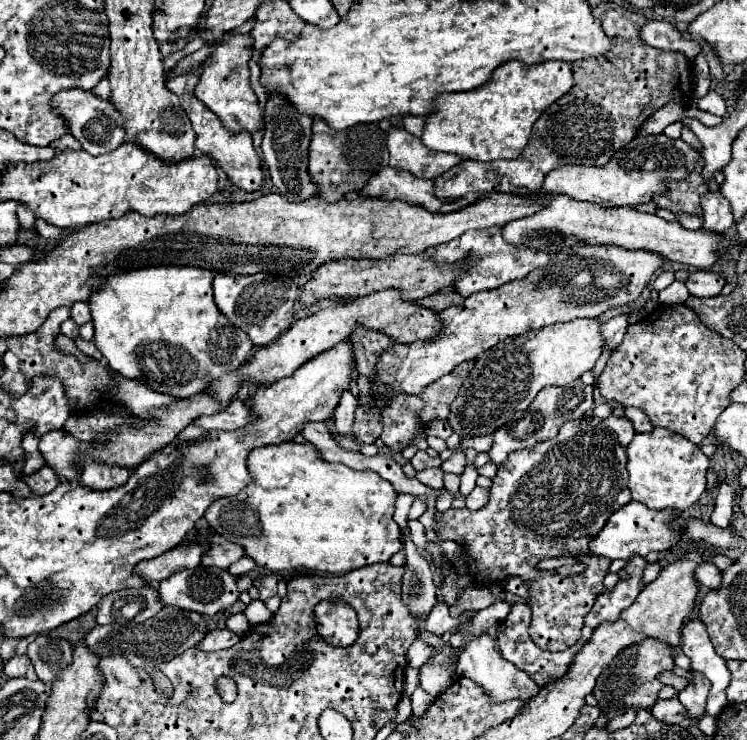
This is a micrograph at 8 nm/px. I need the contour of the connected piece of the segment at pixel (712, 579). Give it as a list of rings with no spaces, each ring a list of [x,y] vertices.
[[[701,562],[701,564],[695,568],[695,580],[697,580],[699,586],[719,588],[721,572],[715,568],[715,564],[711,564],[711,562]]]

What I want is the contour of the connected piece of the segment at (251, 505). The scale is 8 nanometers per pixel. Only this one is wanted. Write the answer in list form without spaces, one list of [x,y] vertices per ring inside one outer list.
[[[283,442],[277,446],[255,448],[247,458],[247,468],[251,472],[251,484],[247,484],[237,496],[215,500],[205,518],[213,532],[243,546],[245,556],[255,560],[257,566],[271,572],[303,566],[325,574],[345,574],[355,568],[387,562],[399,552],[399,526],[393,520],[397,492],[379,474],[359,472],[345,464],[319,460],[315,448],[305,442]]]

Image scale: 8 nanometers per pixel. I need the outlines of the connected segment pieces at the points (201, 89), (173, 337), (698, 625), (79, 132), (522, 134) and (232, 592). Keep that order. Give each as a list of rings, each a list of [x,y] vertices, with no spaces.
[[[235,34],[219,42],[213,54],[203,62],[203,76],[195,88],[195,96],[233,132],[257,132],[263,128],[263,110],[259,108],[257,96],[249,84],[249,60],[251,60],[253,38],[249,34]]]
[[[145,266],[107,276],[103,286],[89,296],[95,346],[105,356],[107,364],[115,368],[115,372],[119,372],[123,378],[137,380],[155,392],[175,398],[201,392],[207,388],[207,384],[211,384],[211,380],[245,364],[253,350],[251,338],[243,330],[231,326],[219,312],[217,304],[213,302],[211,284],[213,272],[192,266]]]
[[[701,618],[689,620],[681,630],[681,650],[691,660],[691,670],[701,672],[711,682],[711,692],[707,698],[707,714],[719,716],[723,706],[727,704],[725,688],[729,684],[729,672],[725,660],[717,656],[707,628]]]
[[[79,88],[63,90],[51,98],[51,110],[55,110],[57,116],[67,120],[67,128],[69,128],[71,136],[75,140],[79,140],[81,148],[87,150],[91,156],[113,152],[123,142],[123,136],[125,136],[123,118],[119,116],[119,112],[115,112],[115,108],[111,108],[109,100],[99,100],[95,94],[83,92]]]
[[[511,60],[497,68],[493,80],[489,80],[485,86],[471,92],[443,94],[439,100],[435,100],[437,112],[427,116],[421,142],[431,150],[451,152],[479,162],[519,158],[529,142],[531,128],[537,118],[573,86],[573,68],[567,62],[525,66]]]
[[[197,566],[191,570],[177,572],[175,576],[169,576],[159,584],[159,594],[165,604],[175,604],[177,608],[183,610],[195,610],[203,616],[213,616],[229,606],[233,606],[239,600],[239,590],[237,590],[237,578],[233,578],[227,570],[219,570],[215,566],[205,568]]]

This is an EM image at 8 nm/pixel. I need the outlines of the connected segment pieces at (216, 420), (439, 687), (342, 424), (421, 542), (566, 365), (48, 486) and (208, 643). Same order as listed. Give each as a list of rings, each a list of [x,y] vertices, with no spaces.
[[[233,400],[223,412],[215,416],[205,416],[203,420],[195,420],[197,426],[205,430],[239,430],[255,420],[249,406],[245,406],[241,400]]]
[[[425,664],[419,668],[419,686],[431,696],[439,696],[453,682],[455,668],[455,664]]]
[[[343,390],[341,398],[339,398],[339,404],[337,404],[335,412],[333,412],[335,426],[343,434],[351,434],[351,424],[353,424],[353,416],[355,416],[355,404],[357,404],[357,398],[349,390]]]
[[[409,520],[407,524],[409,524],[411,540],[413,540],[421,550],[425,550],[425,546],[427,546],[427,536],[425,536],[425,528],[423,528],[423,524],[421,524],[419,520]]]
[[[579,318],[565,324],[551,324],[547,328],[527,332],[527,336],[503,340],[503,344],[497,344],[495,348],[483,352],[483,356],[479,356],[475,366],[471,368],[467,380],[463,380],[457,398],[449,406],[451,412],[447,422],[451,424],[453,432],[459,434],[459,438],[493,434],[495,430],[505,426],[517,410],[525,410],[539,390],[547,386],[567,386],[573,380],[581,378],[587,370],[595,366],[597,358],[603,352],[603,340],[599,340],[599,326],[601,326],[599,320],[587,320],[587,318]]]
[[[43,466],[41,470],[37,470],[37,472],[29,474],[29,476],[23,476],[23,482],[31,488],[31,492],[33,492],[35,496],[43,496],[43,494],[49,494],[49,492],[53,492],[53,490],[57,488],[59,478],[57,478],[55,472],[47,470],[47,468]]]
[[[211,630],[207,632],[205,640],[201,644],[197,644],[197,648],[205,650],[205,652],[217,652],[217,650],[225,650],[225,648],[231,648],[235,646],[237,642],[241,640],[239,634],[235,632],[229,632],[229,630]]]

